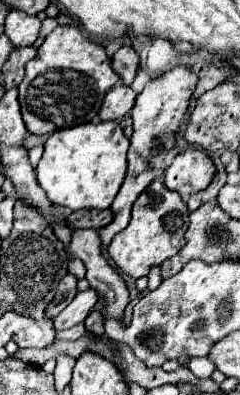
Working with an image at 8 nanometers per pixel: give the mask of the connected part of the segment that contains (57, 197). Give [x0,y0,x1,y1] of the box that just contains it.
[37,121,129,211]

